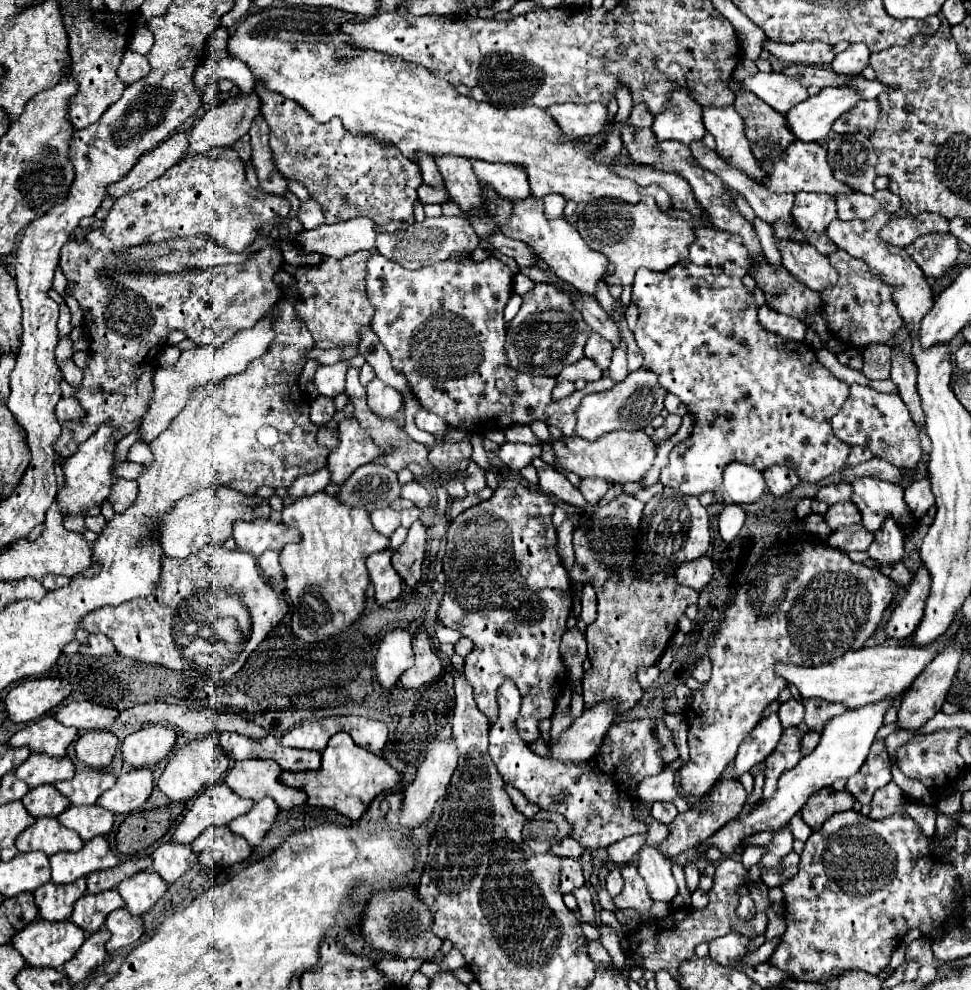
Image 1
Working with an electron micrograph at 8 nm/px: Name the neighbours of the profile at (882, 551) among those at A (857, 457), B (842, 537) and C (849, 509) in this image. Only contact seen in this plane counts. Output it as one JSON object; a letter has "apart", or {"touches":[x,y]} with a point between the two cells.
{"A":"apart","B":{"touches":[872,542]},"C":"apart"}

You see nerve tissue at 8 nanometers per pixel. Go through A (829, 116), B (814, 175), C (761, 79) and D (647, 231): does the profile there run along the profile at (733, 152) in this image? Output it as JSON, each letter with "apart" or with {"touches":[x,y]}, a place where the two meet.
{"A":"apart","B":{"touches":[763,171]},"C":"apart","D":"apart"}

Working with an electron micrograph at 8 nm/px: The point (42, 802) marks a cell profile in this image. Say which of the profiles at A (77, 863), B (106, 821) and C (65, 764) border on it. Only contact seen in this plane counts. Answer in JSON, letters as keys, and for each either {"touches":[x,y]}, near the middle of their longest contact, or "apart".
{"A":"apart","B":{"touches":[63,811]},"C":{"touches":[41,785]}}

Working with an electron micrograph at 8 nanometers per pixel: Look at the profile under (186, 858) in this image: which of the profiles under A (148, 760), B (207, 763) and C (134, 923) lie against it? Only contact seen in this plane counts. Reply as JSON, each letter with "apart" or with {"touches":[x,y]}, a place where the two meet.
{"A":"apart","B":"apart","C":"apart"}

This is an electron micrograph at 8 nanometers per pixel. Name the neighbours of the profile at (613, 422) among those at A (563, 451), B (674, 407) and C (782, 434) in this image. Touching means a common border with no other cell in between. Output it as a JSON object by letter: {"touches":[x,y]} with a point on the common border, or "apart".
{"A":{"touches":[607,433]},"B":{"touches":[664,400]},"C":{"touches":[657,379]}}

